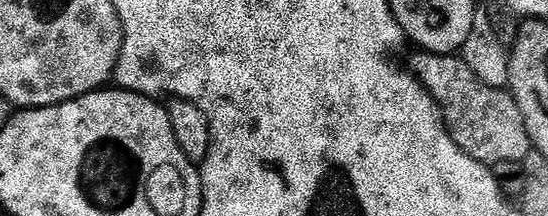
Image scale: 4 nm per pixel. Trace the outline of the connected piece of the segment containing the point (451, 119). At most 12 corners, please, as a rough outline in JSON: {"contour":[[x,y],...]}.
{"contour":[[424,51],[408,68],[451,139],[490,167],[531,142],[512,93],[460,56]]}

